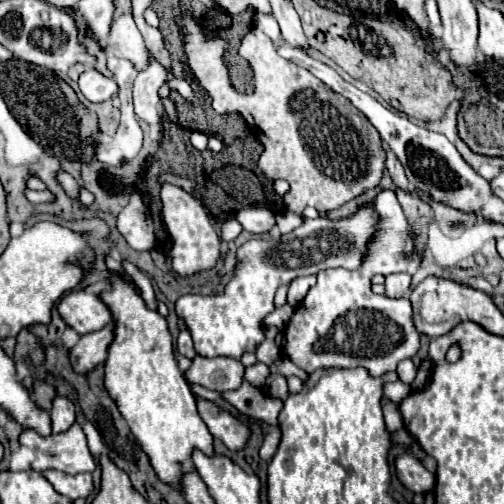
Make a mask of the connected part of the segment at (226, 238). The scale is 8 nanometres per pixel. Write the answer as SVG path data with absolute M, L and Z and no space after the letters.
M228 218L228 220L224 222L224 228L222 228L222 242L230 242L230 240L234 240L240 232L242 232L240 222L238 222L236 218Z

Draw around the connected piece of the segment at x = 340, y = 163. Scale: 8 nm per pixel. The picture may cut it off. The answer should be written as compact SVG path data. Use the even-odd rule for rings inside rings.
M182 16L180 26L186 34L188 66L200 86L212 96L212 108L218 114L242 114L248 128L264 144L258 168L268 178L284 178L290 184L290 190L282 196L284 206L290 212L302 214L304 206L328 212L340 208L344 202L380 182L384 150L376 128L372 128L368 118L354 108L350 100L332 92L332 88L328 88L322 80L316 80L312 72L280 58L266 34L252 28L242 40L240 54L250 62L254 72L254 94L242 96L232 88L228 70L222 64L220 40L206 40L198 18ZM312 128L316 128L316 142Z

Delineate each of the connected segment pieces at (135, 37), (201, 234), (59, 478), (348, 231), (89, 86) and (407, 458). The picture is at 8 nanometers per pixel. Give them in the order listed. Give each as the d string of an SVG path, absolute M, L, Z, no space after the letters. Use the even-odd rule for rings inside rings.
M122 14L112 22L108 44L104 46L104 52L114 54L118 58L128 58L136 64L136 68L146 66L146 44L142 40L142 34L138 32L132 14Z
M170 182L162 184L160 198L162 198L164 224L166 224L166 230L168 230L170 240L172 240L170 250L168 250L172 270L182 278L198 276L200 272L212 270L220 262L222 242L218 238L216 230L212 228L204 208L182 186L176 186L176 184L170 184Z
M44 470L44 478L54 486L56 492L68 496L68 498L86 498L92 490L92 476L88 472L82 474L66 474L60 470Z
M364 204L346 218L302 218L302 226L282 234L274 246L272 240L250 240L240 246L236 276L226 284L222 296L186 294L176 300L176 314L190 330L196 352L206 358L240 358L244 350L256 350L264 340L262 318L274 310L276 288L280 284L290 284L298 276L318 274L326 268L360 268L368 244L378 232L378 224L380 214L376 208Z
M88 68L86 72L80 74L78 86L80 86L80 92L90 102L96 102L96 104L110 100L118 92L118 86L116 86L114 78L106 78L106 76L102 76L100 72L96 72L92 68Z
M410 446L396 458L396 474L398 480L414 494L424 494L434 488L434 474L422 466Z

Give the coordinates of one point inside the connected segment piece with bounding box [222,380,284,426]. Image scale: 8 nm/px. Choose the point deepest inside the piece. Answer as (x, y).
(256, 402)

